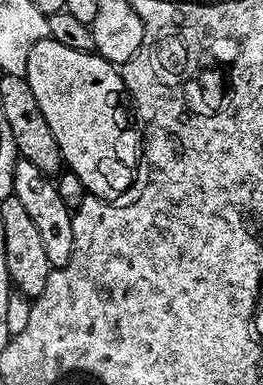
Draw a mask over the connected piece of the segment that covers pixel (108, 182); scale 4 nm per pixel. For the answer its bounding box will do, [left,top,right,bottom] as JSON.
[24,38,139,202]

